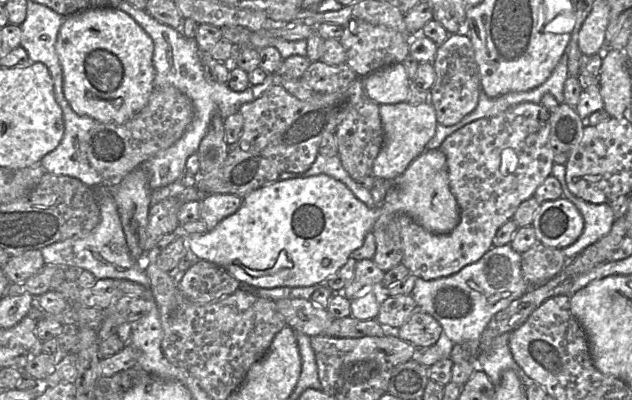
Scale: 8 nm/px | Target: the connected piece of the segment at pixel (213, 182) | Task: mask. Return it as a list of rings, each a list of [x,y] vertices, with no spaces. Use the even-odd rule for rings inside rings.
[[[357,77],[348,87],[345,89],[341,89],[334,93],[316,93],[315,95],[309,99],[309,100],[299,100],[295,96],[291,95],[281,84],[275,84],[271,86],[267,91],[265,91],[260,97],[257,99],[243,104],[239,108],[239,113],[242,115],[244,119],[244,128],[242,135],[239,139],[239,141],[234,145],[230,146],[229,155],[226,157],[226,160],[222,164],[222,166],[206,175],[201,176],[199,172],[194,175],[196,177],[196,187],[205,192],[205,193],[211,193],[211,194],[235,194],[240,197],[245,197],[250,191],[253,191],[255,189],[258,189],[259,187],[262,187],[266,184],[275,182],[276,180],[280,180],[280,175],[283,172],[305,172],[307,171],[310,166],[315,161],[316,157],[319,154],[319,145],[321,142],[322,137],[326,133],[335,133],[335,130],[337,126],[345,119],[345,117],[349,114],[349,112],[364,98],[365,90],[363,86],[363,80],[362,77]]]

